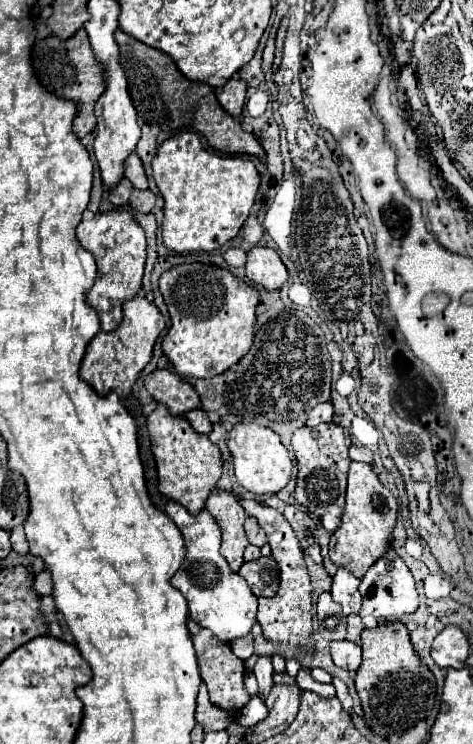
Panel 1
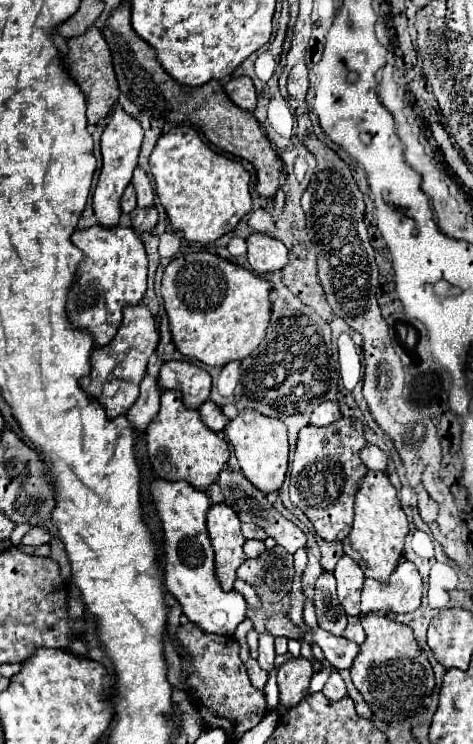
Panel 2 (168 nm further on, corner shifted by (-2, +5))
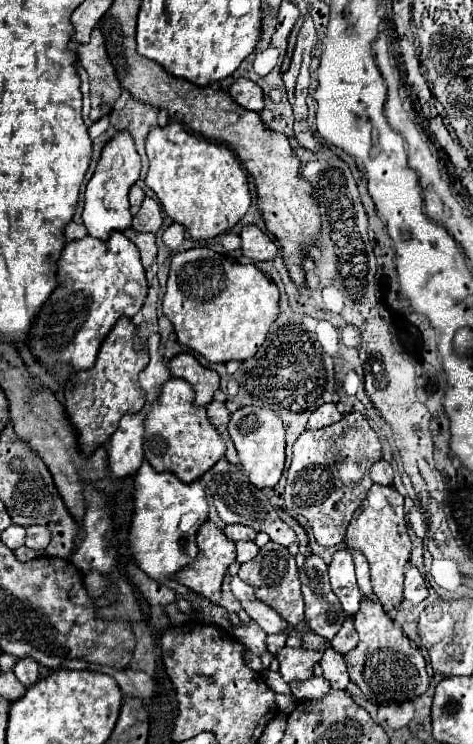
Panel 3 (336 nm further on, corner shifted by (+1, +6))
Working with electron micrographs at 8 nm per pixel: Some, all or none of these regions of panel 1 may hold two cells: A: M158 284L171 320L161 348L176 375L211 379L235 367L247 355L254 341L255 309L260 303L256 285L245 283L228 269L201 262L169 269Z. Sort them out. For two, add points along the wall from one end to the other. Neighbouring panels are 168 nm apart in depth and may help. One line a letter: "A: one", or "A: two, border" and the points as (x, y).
A: one

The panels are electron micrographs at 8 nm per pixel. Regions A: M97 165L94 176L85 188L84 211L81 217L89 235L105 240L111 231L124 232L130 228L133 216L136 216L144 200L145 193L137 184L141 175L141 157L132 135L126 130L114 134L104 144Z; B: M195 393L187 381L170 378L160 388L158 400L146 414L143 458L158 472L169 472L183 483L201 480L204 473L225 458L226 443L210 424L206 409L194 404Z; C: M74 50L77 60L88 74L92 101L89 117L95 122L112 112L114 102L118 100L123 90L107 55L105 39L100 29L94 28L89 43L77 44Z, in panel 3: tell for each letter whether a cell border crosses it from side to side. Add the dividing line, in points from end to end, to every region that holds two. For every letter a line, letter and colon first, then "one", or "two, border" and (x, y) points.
A: two, border (136, 184), (129, 189), (127, 195), (129, 213), (132, 216)
B: one
C: one

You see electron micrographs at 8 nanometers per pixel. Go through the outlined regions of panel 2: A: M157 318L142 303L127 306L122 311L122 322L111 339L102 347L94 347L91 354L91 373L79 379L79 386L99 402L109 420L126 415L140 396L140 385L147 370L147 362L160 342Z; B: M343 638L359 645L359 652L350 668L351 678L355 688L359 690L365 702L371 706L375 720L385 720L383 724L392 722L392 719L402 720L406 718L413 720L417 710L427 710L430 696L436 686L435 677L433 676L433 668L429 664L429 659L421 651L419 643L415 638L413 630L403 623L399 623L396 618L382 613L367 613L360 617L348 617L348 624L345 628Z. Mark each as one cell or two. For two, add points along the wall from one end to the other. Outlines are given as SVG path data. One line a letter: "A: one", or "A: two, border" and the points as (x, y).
A: one
B: two, border (360, 617), (360, 624), (365, 635), (360, 645)

